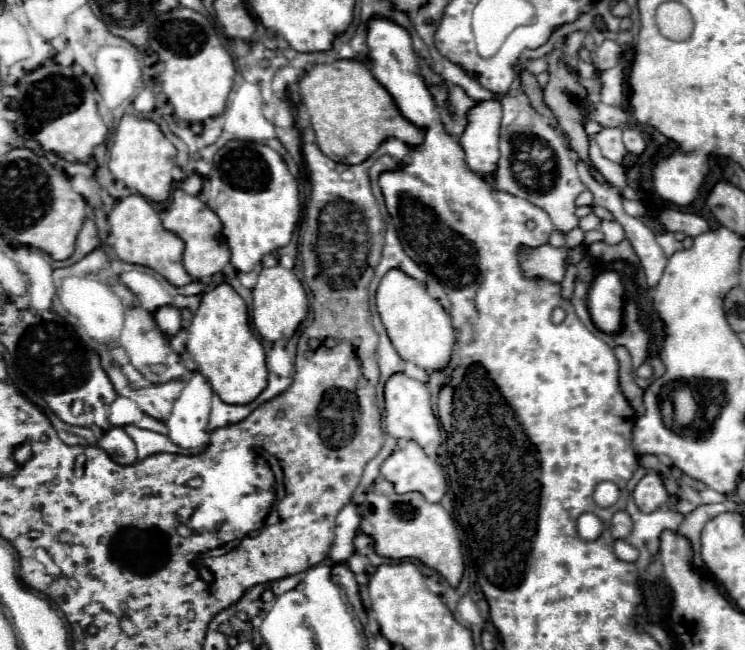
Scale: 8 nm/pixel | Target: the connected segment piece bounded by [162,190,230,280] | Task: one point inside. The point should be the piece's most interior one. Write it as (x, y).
(205, 252)

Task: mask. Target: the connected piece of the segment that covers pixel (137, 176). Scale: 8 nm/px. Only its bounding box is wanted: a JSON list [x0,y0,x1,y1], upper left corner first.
[108,114,176,202]

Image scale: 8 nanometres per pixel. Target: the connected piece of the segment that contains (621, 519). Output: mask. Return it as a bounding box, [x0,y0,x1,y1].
[610,510,632,540]

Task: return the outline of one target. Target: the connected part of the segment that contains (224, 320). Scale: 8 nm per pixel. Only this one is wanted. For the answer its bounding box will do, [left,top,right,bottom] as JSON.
[186,284,268,404]

